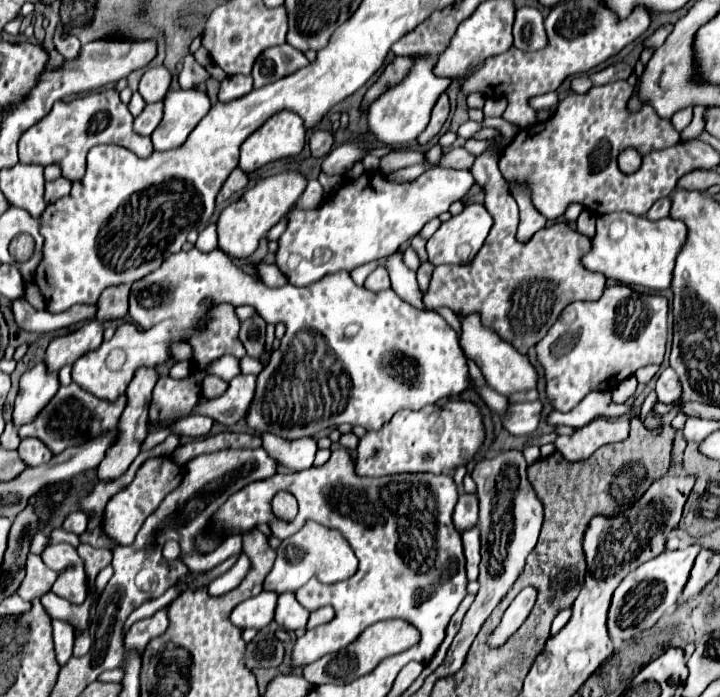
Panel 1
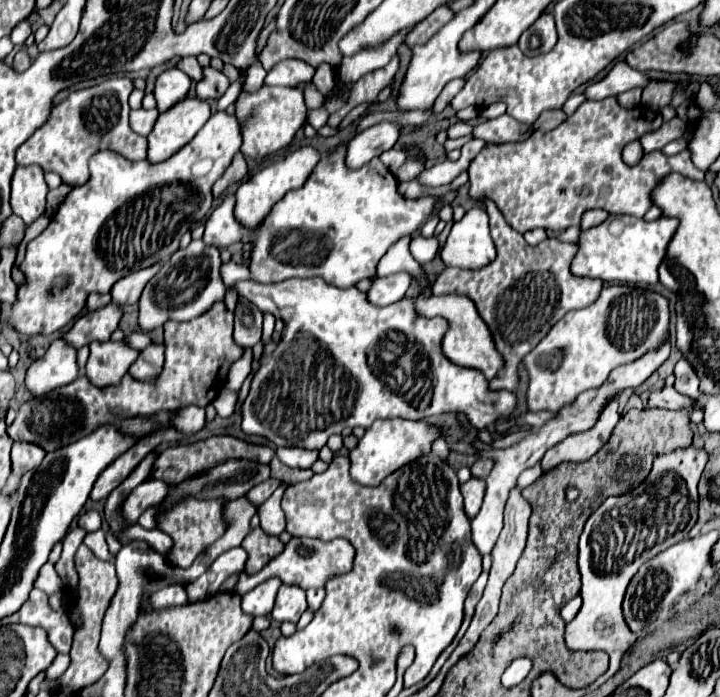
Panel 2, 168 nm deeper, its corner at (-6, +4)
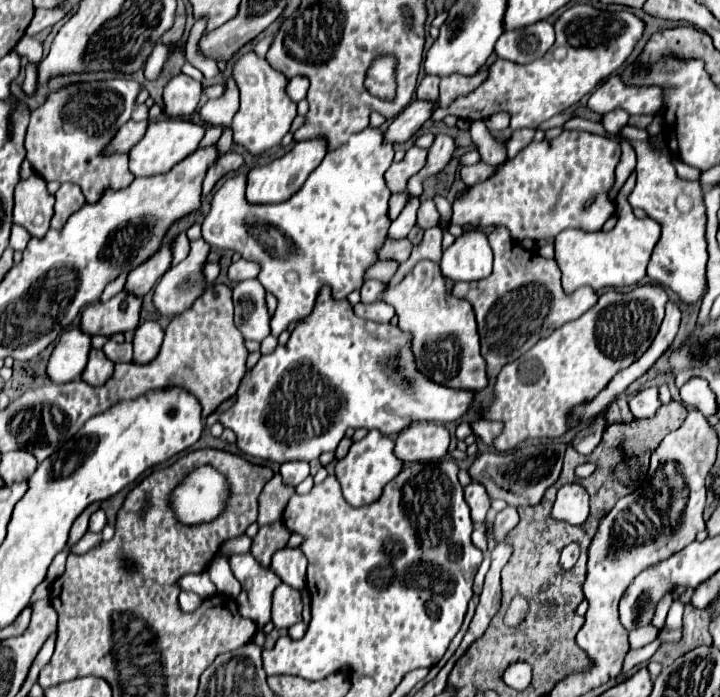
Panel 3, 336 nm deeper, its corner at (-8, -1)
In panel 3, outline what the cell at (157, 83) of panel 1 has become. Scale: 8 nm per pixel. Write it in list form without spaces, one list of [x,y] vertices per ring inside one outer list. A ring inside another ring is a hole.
[[[179,74],[171,78],[171,82],[165,86],[163,102],[165,102],[165,114],[167,116],[179,116],[179,114],[193,114],[201,98],[201,82]]]

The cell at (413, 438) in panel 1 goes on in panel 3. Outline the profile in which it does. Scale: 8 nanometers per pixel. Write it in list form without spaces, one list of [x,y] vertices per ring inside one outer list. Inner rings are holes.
[[[371,430],[363,440],[353,442],[349,454],[343,460],[335,462],[335,476],[341,484],[343,498],[353,508],[359,508],[363,504],[375,502],[375,498],[379,498],[379,494],[383,492],[385,484],[391,482],[401,472],[401,468],[403,464],[393,454],[393,438],[377,434],[377,430]]]

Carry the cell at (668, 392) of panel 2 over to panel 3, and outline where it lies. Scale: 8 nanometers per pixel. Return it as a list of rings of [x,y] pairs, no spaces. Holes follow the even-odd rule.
[[[643,388],[629,400],[629,410],[635,418],[651,418],[651,414],[655,414],[659,406],[661,402],[657,396],[657,388]]]

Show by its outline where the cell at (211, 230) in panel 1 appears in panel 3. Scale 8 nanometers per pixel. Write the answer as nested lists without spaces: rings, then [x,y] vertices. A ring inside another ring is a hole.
[[[365,128],[353,134],[343,146],[331,150],[323,162],[309,174],[305,184],[285,202],[281,204],[253,204],[245,200],[247,174],[237,174],[215,192],[211,210],[203,220],[203,238],[221,250],[239,252],[245,260],[255,260],[261,264],[259,282],[267,292],[273,292],[279,298],[279,306],[271,318],[271,334],[279,336],[291,322],[297,322],[313,312],[315,300],[323,286],[331,286],[331,296],[335,300],[347,298],[353,290],[359,290],[363,284],[365,270],[377,260],[375,250],[383,244],[389,218],[387,218],[387,202],[389,188],[385,184],[383,174],[393,162],[393,146],[383,140],[383,132],[379,128]]]

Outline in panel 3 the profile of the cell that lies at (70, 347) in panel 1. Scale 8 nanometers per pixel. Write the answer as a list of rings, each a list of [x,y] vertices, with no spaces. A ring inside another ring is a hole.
[[[121,290],[109,302],[95,302],[81,312],[81,330],[97,336],[111,336],[115,332],[135,330],[139,326],[143,298]]]

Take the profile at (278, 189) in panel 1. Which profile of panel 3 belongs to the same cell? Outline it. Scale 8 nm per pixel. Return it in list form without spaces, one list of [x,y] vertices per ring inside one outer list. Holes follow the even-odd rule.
[[[311,138],[297,142],[285,156],[263,164],[255,166],[249,172],[249,182],[247,182],[247,200],[255,204],[265,204],[265,202],[285,202],[289,200],[305,182],[305,178],[321,164],[321,160],[327,154],[327,142],[323,138]]]

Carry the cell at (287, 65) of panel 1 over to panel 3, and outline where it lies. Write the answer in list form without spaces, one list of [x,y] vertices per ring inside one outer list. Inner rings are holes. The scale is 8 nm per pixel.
[[[295,76],[295,78],[291,78],[289,84],[287,84],[287,94],[289,94],[289,98],[291,98],[293,102],[299,102],[299,100],[305,98],[307,88],[309,88],[307,78],[303,78],[303,76]]]

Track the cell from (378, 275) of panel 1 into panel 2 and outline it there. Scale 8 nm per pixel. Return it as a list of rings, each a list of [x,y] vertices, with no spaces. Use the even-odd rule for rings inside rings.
[[[395,273],[395,275],[387,275],[387,277],[377,277],[371,285],[371,289],[367,291],[367,299],[375,305],[389,305],[393,301],[399,301],[401,297],[405,297],[407,289],[411,285],[411,277],[407,273]]]

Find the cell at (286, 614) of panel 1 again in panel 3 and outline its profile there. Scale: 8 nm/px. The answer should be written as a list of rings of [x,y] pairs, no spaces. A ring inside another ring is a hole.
[[[281,584],[273,592],[273,606],[271,606],[271,622],[275,628],[291,628],[293,624],[301,622],[303,598],[301,590],[295,590],[287,584]]]

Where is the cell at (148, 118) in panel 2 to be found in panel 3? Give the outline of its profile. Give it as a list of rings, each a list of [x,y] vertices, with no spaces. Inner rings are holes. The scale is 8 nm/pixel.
[[[147,120],[145,122],[125,122],[117,134],[111,138],[111,142],[103,148],[103,154],[123,154],[127,150],[131,150],[131,146],[135,146],[135,142],[139,142],[139,138],[143,138],[143,130],[147,128]]]

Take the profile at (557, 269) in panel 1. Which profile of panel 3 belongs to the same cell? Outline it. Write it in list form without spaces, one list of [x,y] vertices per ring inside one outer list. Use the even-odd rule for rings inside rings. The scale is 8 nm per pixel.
[[[495,228],[489,234],[489,244],[495,256],[491,276],[479,282],[459,282],[451,294],[473,306],[481,336],[481,356],[487,362],[487,376],[495,378],[507,362],[517,360],[541,338],[547,338],[565,322],[577,320],[587,312],[597,302],[597,294],[591,288],[579,288],[571,296],[565,294],[555,260],[545,260],[521,248],[511,240],[507,228]]]

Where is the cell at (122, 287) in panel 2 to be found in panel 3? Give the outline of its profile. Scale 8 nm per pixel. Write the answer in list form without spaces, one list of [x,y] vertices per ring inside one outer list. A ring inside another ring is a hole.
[[[163,244],[157,254],[147,258],[147,262],[137,266],[129,274],[125,290],[133,292],[133,294],[139,294],[139,296],[147,294],[153,288],[153,284],[171,268],[171,260],[173,260],[171,248],[169,248],[169,244]]]

